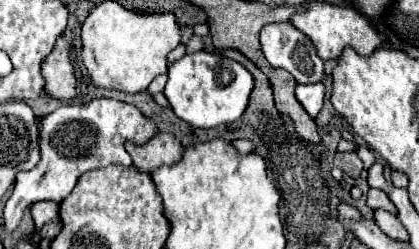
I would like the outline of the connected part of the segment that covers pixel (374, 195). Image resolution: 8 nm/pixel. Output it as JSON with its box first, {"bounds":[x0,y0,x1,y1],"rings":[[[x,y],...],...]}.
{"bounds":[366,188,397,216],"rings":[[[370,188],[367,193],[366,204],[369,208],[383,208],[391,214],[397,216],[397,210],[391,200],[387,200],[387,196],[383,196],[383,191]]]}

